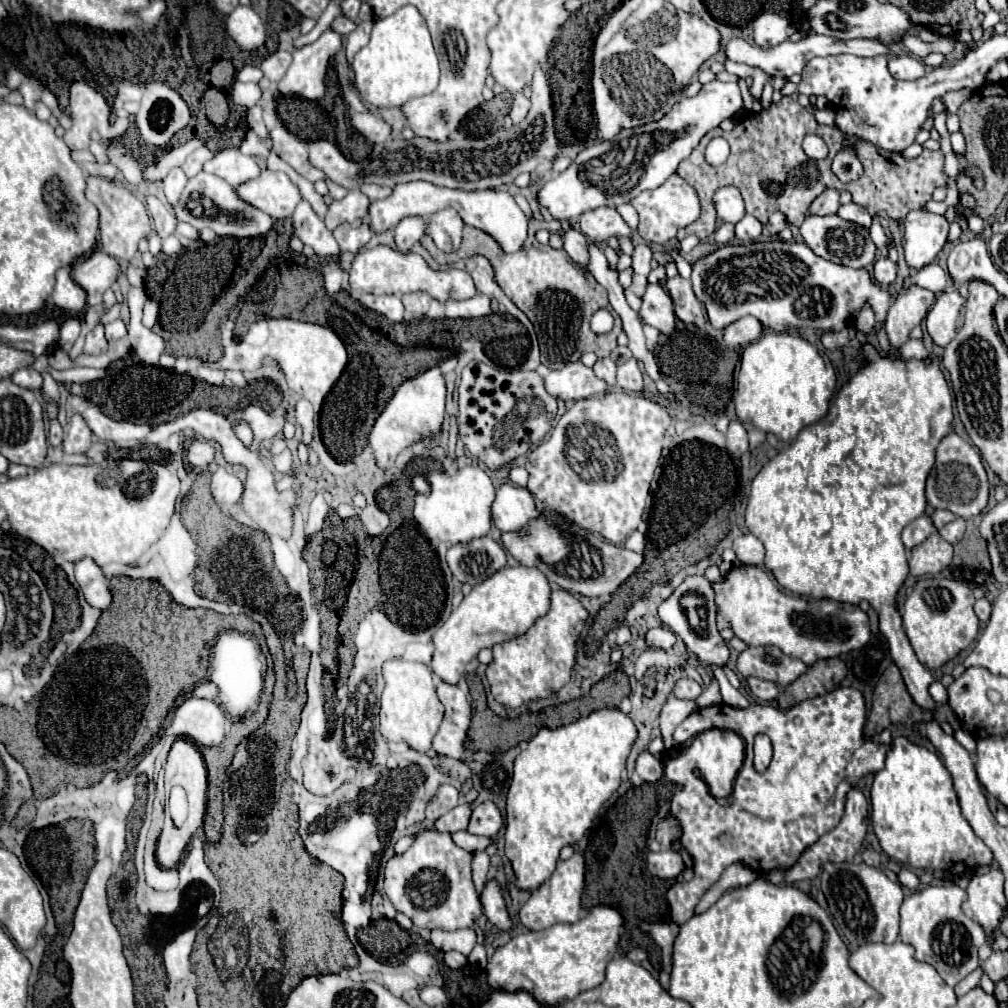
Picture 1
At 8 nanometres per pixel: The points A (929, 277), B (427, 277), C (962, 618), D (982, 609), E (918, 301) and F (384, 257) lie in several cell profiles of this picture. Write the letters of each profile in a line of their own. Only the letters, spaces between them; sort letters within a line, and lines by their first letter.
A
B F
C
D
E

